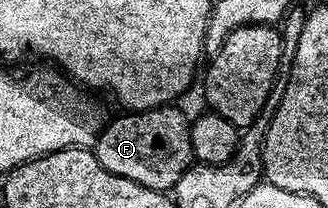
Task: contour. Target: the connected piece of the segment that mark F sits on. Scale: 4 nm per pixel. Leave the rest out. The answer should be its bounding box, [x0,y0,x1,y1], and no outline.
[93,105,192,192]

